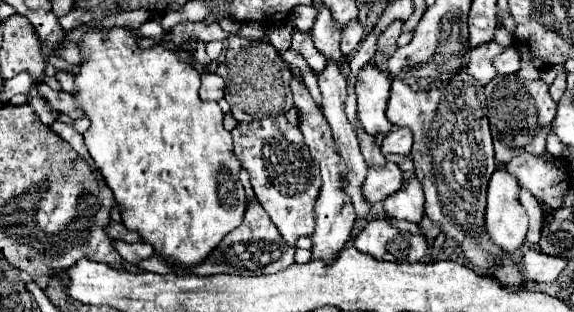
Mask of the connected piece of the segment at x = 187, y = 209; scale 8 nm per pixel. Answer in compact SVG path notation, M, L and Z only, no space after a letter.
M148 20L144 22L138 30L130 30L130 28L112 28L112 30L90 30L84 34L82 40L82 54L86 56L86 60L80 64L80 74L76 76L76 102L82 106L84 114L90 118L90 128L84 132L84 142L86 148L92 156L92 160L96 162L98 170L102 172L108 188L114 192L116 204L120 208L122 214L122 224L132 230L138 232L142 242L150 242L154 246L156 256L160 256L164 262L174 264L178 268L186 268L186 266L196 266L198 262L204 262L206 254L210 250L214 250L214 246L218 246L218 242L222 242L222 238L234 230L236 226L240 226L244 212L246 212L246 194L244 188L240 184L238 172L240 172L240 162L234 156L234 148L232 148L232 136L228 130L224 130L222 126L222 110L218 106L218 102L202 102L198 98L198 88L200 88L200 74L188 64L182 62L178 58L178 48L176 50L166 50L164 46L154 46L150 50L142 50L136 44L134 34L142 34L144 38L154 38L154 40L162 40L164 38L164 30L156 20Z

